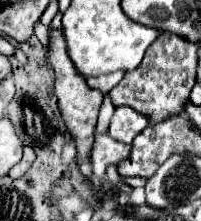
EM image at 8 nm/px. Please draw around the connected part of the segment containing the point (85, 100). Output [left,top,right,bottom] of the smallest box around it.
[47,29,103,163]

